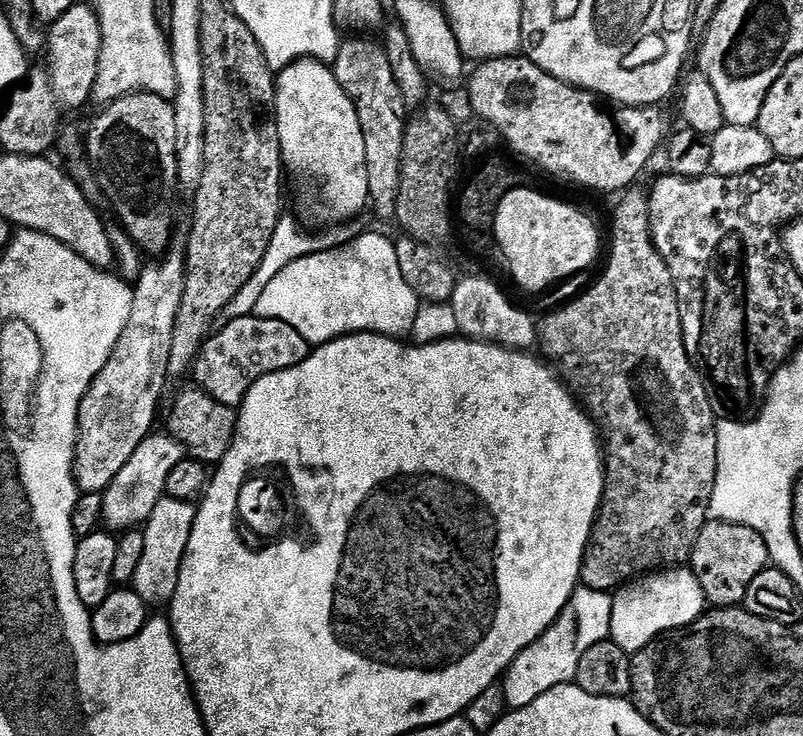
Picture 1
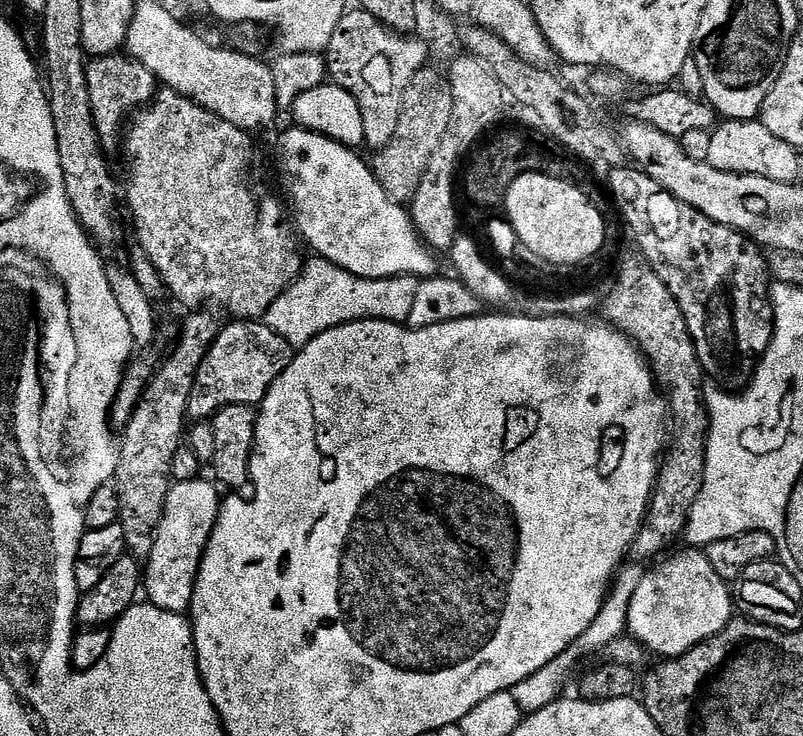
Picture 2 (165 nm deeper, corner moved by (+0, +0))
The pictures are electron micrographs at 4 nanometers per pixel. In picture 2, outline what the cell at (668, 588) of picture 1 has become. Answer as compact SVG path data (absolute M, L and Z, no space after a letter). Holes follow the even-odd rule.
M688 550L680 552L669 560L661 559L657 568L652 568L636 584L632 592L632 601L626 604L626 632L632 635L640 644L645 644L652 652L657 652L660 658L671 658L688 652L698 646L706 638L718 634L734 619L732 593L729 585L714 574L714 568L704 557L703 551Z

